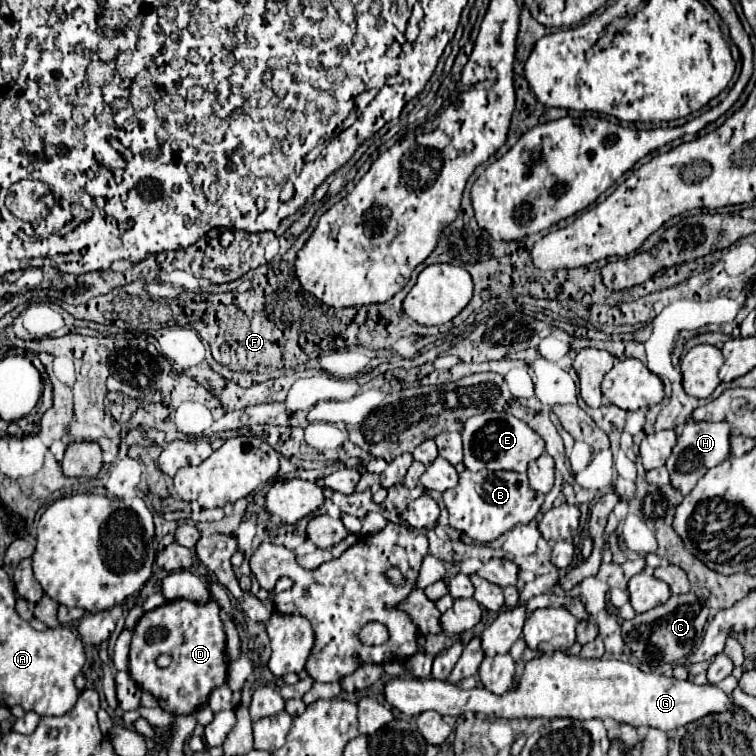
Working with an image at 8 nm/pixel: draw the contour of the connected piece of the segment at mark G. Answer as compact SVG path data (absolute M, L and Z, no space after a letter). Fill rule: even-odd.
M554 651L552 655L540 655L526 663L524 673L516 687L504 695L494 695L482 685L474 689L462 689L460 685L436 681L396 677L384 687L386 701L400 709L404 715L420 715L424 711L438 711L440 715L462 715L466 711L484 713L498 719L524 719L524 717L570 717L584 719L614 719L632 727L656 727L666 733L676 731L708 713L720 713L734 707L728 695L714 685L694 685L692 681L680 681L676 677L644 673L632 663L616 659L584 659Z

